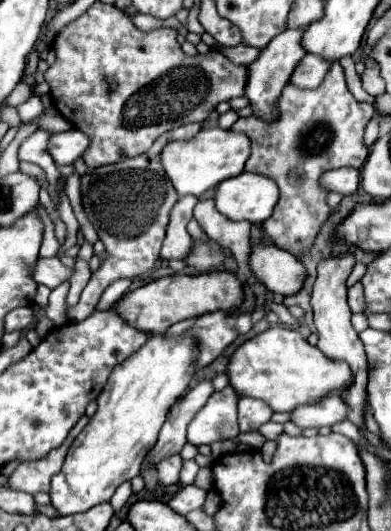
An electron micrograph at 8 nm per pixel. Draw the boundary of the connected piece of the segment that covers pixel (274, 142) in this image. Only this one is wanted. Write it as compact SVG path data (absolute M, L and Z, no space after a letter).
M336 61L318 89L302 91L294 85L284 87L278 109L280 117L276 123L264 123L250 115L240 117L232 129L252 139L252 155L246 161L246 169L270 177L280 187L280 201L272 217L262 223L264 243L272 243L292 255L304 255L310 251L320 227L332 213L326 203L326 191L320 191L318 177L328 169L362 167L368 157L362 137L374 115L374 107L352 97L346 87L344 71Z

